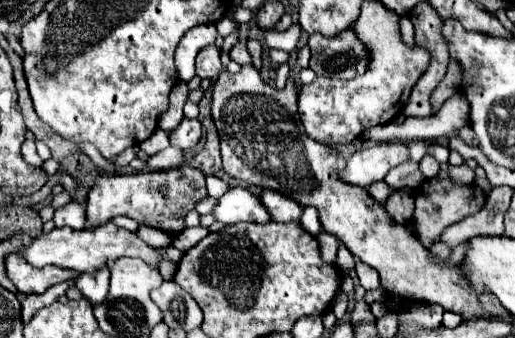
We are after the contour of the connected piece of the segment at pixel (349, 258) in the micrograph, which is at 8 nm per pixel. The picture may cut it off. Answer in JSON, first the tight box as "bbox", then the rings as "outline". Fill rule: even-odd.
{"bbox":[337,246,355,274],"outline":[[[341,246],[337,256],[339,256],[339,258],[337,258],[337,266],[341,266],[341,270],[343,270],[345,274],[349,274],[349,272],[355,268],[355,260],[353,260],[353,254],[351,254],[351,252],[349,252],[345,246]]]}

